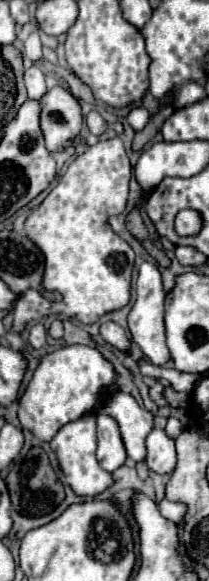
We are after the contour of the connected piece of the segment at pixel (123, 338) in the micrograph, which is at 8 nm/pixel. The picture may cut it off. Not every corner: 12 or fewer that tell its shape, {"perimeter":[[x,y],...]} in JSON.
{"perimeter":[[114,321],[100,325],[106,343],[126,353],[130,349],[126,331]]}

